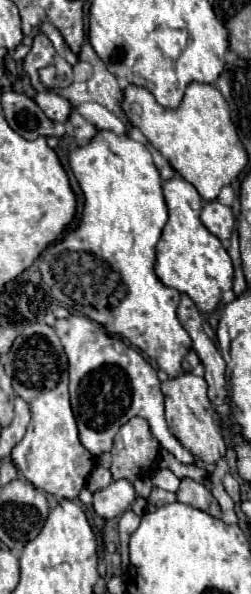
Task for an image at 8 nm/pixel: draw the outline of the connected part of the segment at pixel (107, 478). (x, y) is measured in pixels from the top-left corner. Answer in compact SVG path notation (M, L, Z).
M97 465L97 467L93 469L93 473L89 475L89 479L87 479L87 489L89 489L91 493L97 493L97 491L105 489L111 481L113 481L111 471L105 469L105 467L101 467L101 465Z

